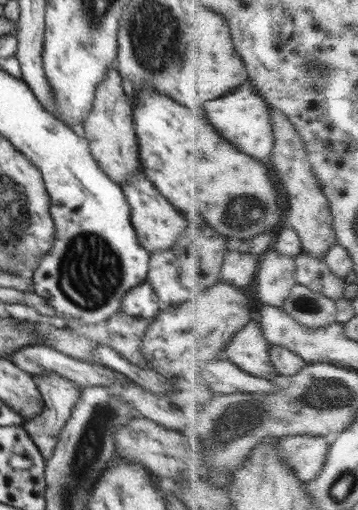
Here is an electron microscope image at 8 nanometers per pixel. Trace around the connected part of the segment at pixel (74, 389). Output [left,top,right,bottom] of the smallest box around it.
[21,372,82,461]

